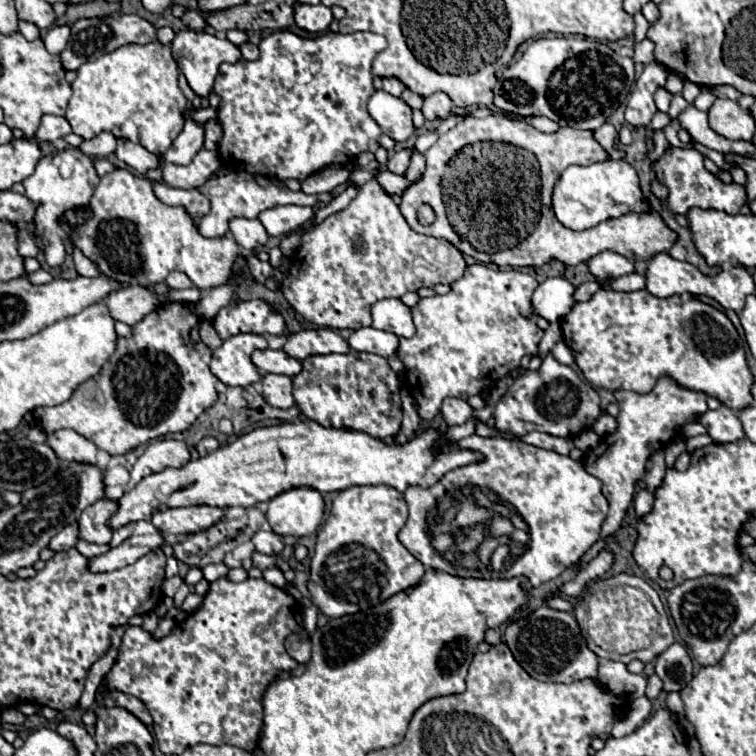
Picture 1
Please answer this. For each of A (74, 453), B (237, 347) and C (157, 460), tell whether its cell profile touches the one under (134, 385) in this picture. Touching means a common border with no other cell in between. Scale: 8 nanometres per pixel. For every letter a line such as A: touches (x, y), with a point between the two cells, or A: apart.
A: touches (77, 433)
B: touches (211, 370)
C: touches (162, 437)

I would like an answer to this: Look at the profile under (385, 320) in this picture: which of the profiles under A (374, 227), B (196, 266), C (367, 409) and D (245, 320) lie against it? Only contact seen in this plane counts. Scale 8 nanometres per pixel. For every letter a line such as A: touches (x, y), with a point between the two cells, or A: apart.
A: touches (378, 301)
B: apart
C: apart
D: apart

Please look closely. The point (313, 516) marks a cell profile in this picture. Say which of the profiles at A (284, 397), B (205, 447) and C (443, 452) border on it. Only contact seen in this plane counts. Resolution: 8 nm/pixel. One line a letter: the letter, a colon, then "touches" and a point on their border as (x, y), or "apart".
A: apart
B: apart
C: touches (294, 487)

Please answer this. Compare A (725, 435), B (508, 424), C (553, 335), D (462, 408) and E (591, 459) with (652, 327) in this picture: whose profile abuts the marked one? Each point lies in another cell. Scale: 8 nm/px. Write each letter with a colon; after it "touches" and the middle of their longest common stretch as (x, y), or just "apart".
A: touches (730, 408)
B: touches (588, 381)
C: touches (561, 331)
D: apart
E: touches (655, 384)

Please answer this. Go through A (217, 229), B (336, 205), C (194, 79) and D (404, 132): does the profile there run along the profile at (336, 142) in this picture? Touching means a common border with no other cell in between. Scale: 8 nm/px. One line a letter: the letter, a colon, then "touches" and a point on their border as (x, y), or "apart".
A: touches (257, 174)
B: apart
C: touches (218, 70)
D: touches (371, 115)

